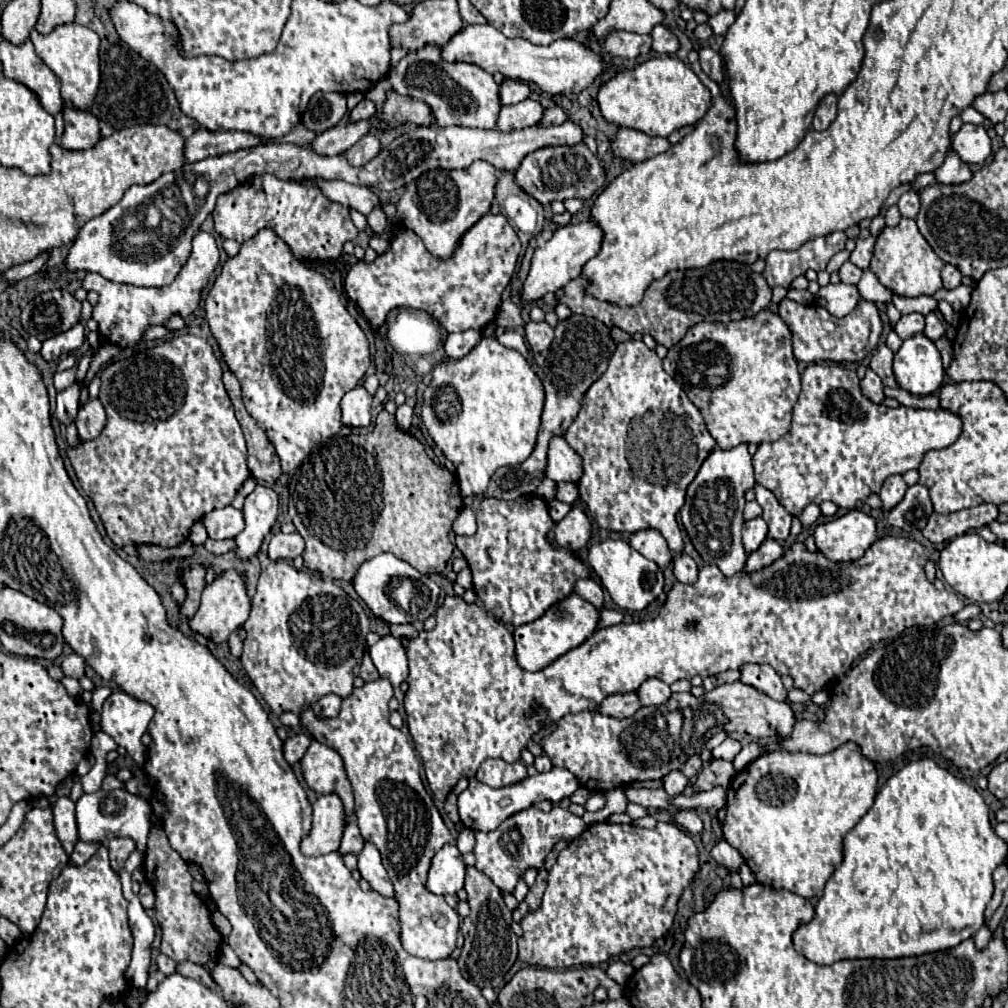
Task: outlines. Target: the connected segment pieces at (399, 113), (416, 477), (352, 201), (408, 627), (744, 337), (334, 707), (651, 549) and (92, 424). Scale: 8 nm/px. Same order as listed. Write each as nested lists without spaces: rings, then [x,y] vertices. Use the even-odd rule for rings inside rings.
[[[387,93],[387,101],[383,105],[383,117],[393,125],[403,123],[431,125],[431,111],[423,101],[413,101],[397,93]]]
[[[387,411],[377,417],[371,433],[333,437],[313,449],[289,481],[289,517],[297,533],[305,539],[305,567],[319,571],[323,577],[343,581],[351,581],[363,561],[383,551],[407,561],[423,575],[441,573],[453,555],[449,531],[461,509],[463,501],[455,475],[435,465],[425,447],[409,433],[399,431],[393,415]]]
[[[311,179],[311,181],[303,181],[303,183],[317,185],[331,201],[357,209],[363,215],[369,215],[375,207],[383,207],[383,201],[369,187],[351,185],[345,181],[323,181],[323,179]]]
[[[411,624],[390,625],[390,632],[395,638],[402,636],[415,638],[419,633]]]
[[[765,309],[755,317],[733,323],[697,323],[687,335],[669,349],[663,369],[681,385],[689,401],[701,411],[711,437],[721,449],[733,449],[739,443],[777,441],[789,431],[791,409],[799,397],[799,371],[793,355],[791,331],[785,321]]]
[[[325,695],[317,703],[311,705],[313,713],[319,719],[333,719],[333,717],[337,717],[339,715],[339,707],[341,707],[341,699],[337,695]]]
[[[653,529],[631,533],[629,545],[633,549],[641,551],[641,555],[645,555],[647,559],[653,559],[661,569],[665,569],[673,559],[665,537],[659,531],[653,531]]]
[[[89,399],[87,403],[83,403],[79,407],[79,413],[77,413],[77,419],[75,419],[75,425],[77,425],[77,431],[79,431],[79,437],[83,441],[89,441],[89,439],[95,439],[101,429],[105,427],[105,411],[103,411],[103,405],[99,399]]]

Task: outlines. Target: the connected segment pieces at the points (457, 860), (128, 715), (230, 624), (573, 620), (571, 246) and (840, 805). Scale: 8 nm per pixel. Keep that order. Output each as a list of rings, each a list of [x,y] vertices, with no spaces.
[[[445,845],[437,851],[437,855],[431,861],[427,889],[435,895],[455,895],[459,889],[463,889],[463,877],[463,855],[455,845]]]
[[[113,691],[101,711],[101,731],[105,731],[119,747],[125,747],[133,761],[145,761],[145,747],[141,743],[153,707],[149,703],[129,697],[125,691]]]
[[[227,571],[219,575],[209,587],[205,587],[203,597],[201,597],[201,607],[195,613],[195,617],[189,621],[189,627],[195,633],[201,633],[203,637],[211,639],[213,643],[225,643],[229,635],[245,623],[245,619],[249,617],[249,607],[251,607],[251,601],[243,587],[241,575],[235,571]]]
[[[571,593],[559,603],[551,605],[533,623],[525,623],[513,631],[517,663],[527,671],[539,671],[549,663],[553,663],[563,653],[579,647],[585,639],[589,639],[589,635],[593,635],[593,631],[597,629],[597,623],[599,623],[599,609],[589,601],[581,599],[577,593]]]
[[[581,221],[581,223],[569,223],[565,227],[559,227],[551,241],[547,241],[543,247],[535,249],[533,253],[533,261],[531,261],[531,271],[523,283],[523,301],[531,303],[539,297],[543,297],[545,293],[553,293],[557,289],[563,289],[571,279],[577,279],[583,271],[583,265],[593,259],[593,255],[597,255],[597,251],[601,249],[601,239],[605,237],[605,233],[601,231],[601,227],[597,227],[597,223],[593,221]]]
[[[845,743],[827,755],[767,753],[757,757],[731,781],[723,839],[743,855],[759,885],[787,889],[805,899],[819,899],[827,879],[843,861],[843,835],[867,813],[875,801],[875,793],[875,765],[861,755],[861,749],[855,743]]]

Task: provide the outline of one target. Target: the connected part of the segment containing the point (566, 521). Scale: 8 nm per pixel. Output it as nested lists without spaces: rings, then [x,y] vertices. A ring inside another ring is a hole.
[[[573,507],[557,525],[555,525],[555,541],[559,547],[577,553],[587,545],[591,537],[591,521],[587,519],[581,507]]]

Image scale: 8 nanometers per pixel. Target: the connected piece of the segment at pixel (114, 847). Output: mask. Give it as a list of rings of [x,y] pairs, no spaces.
[[[117,837],[117,839],[111,839],[107,843],[109,847],[109,859],[111,859],[111,867],[115,871],[121,871],[123,869],[123,863],[127,861],[127,857],[137,849],[133,839],[129,837]]]

